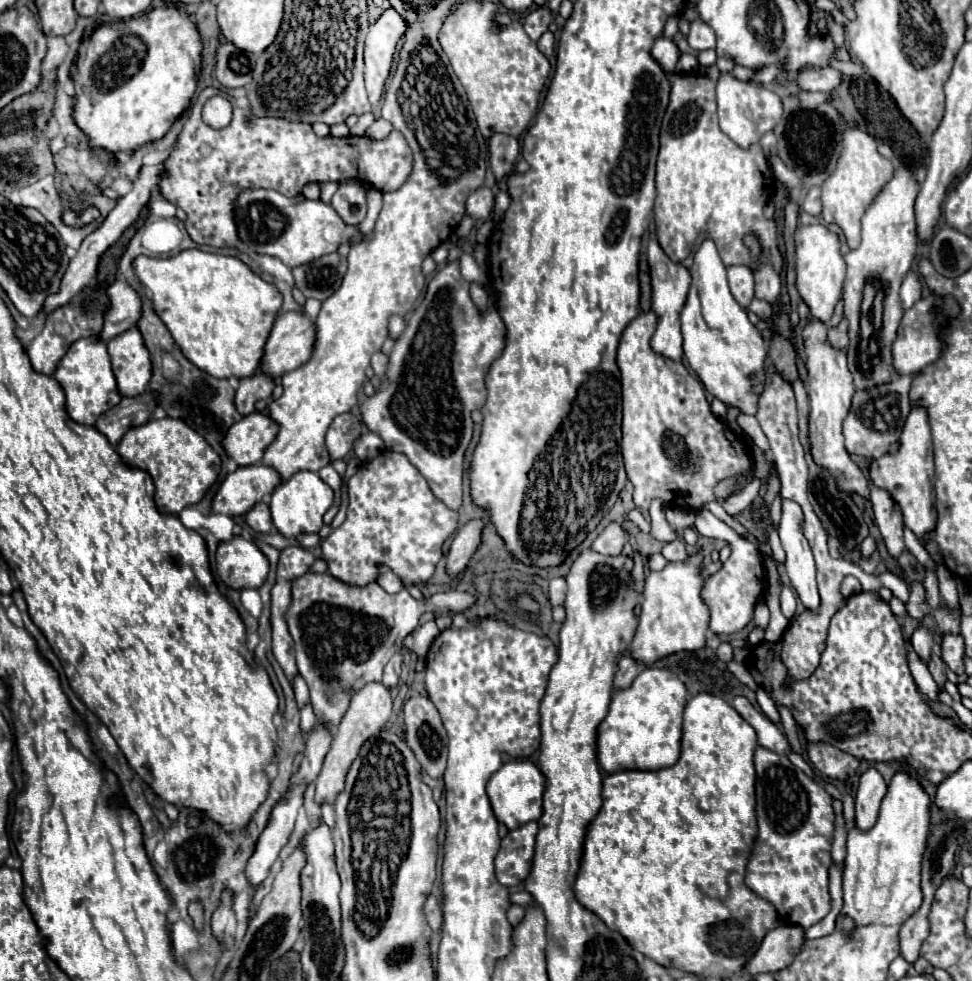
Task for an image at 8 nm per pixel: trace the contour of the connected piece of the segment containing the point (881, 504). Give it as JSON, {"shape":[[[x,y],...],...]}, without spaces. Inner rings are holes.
{"shape":[[[872,487],[870,501],[872,501],[872,507],[874,507],[874,519],[878,523],[882,539],[886,543],[886,549],[894,559],[898,559],[904,551],[904,537],[902,537],[904,521],[902,521],[900,507],[890,497],[888,491],[878,489],[878,487]]]}

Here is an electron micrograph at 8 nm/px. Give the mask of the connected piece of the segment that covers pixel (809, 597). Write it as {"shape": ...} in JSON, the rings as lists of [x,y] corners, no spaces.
{"shape":[[[782,499],[782,521],[780,521],[780,541],[786,551],[786,573],[792,587],[796,589],[800,601],[808,609],[816,609],[820,603],[816,587],[816,565],[814,555],[804,537],[804,511],[792,499]]]}

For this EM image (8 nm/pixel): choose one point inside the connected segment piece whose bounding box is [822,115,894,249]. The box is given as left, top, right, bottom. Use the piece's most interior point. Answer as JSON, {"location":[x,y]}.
{"location":[860,172]}

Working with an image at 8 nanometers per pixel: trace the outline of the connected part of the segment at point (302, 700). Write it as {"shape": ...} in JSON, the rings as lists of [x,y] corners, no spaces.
{"shape":[[[297,674],[293,681],[295,699],[299,709],[302,709],[309,702],[309,689],[304,679]]]}

